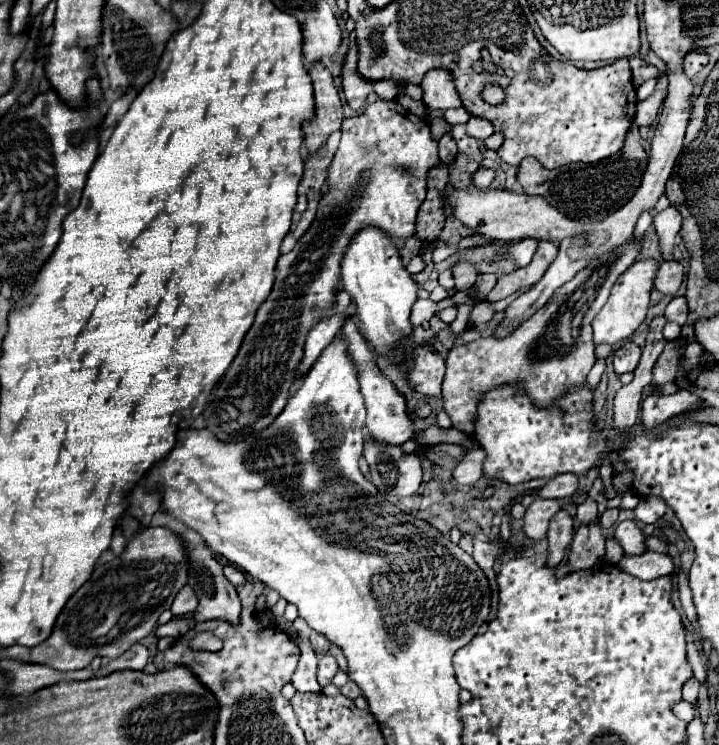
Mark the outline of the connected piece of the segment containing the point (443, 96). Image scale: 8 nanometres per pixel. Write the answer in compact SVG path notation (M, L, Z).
M431 69L421 81L423 103L427 109L455 109L461 107L459 93L455 93L455 81L447 69Z

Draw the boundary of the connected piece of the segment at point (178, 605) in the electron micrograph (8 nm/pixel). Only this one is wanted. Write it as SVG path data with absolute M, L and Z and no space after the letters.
M187 585L175 597L175 601L171 605L171 613L175 617L181 617L181 615L187 615L187 613L193 613L195 609L197 609L197 597L195 597L195 591Z

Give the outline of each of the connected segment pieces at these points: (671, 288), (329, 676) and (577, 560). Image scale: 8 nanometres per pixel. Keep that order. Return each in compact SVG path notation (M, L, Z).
M663 261L657 269L653 287L663 294L676 294L685 279L685 269L677 261Z
M325 655L325 657L321 657L319 659L319 669L317 669L317 681L325 687L325 685L329 685L331 681L333 681L333 677L335 677L335 673L339 671L339 665L337 665L337 659L333 657L333 655Z
M581 525L573 537L569 553L569 571L581 571L595 565L605 555L605 537L595 525Z

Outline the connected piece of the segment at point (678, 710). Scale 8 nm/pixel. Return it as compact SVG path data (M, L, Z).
M679 701L679 703L675 705L675 715L677 715L679 719L683 719L685 723L691 723L691 721L697 717L697 709L695 709L695 705L691 705L691 703L687 703L687 701Z

